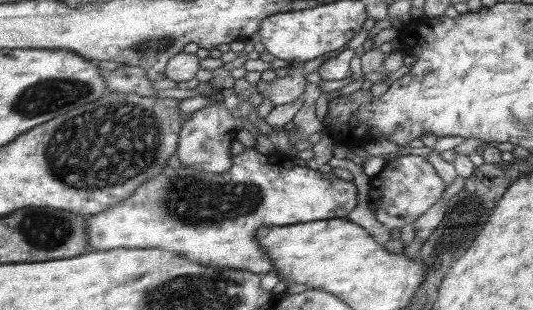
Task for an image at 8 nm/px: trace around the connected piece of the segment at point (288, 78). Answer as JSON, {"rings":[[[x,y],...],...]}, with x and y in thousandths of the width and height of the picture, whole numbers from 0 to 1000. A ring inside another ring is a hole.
{"rings":[[[546,200],[540,219],[542,239],[533,248],[516,248],[507,265],[484,258],[478,287],[492,306],[492,319],[505,323],[512,339],[533,339],[568,300],[576,261],[567,206]]]}

